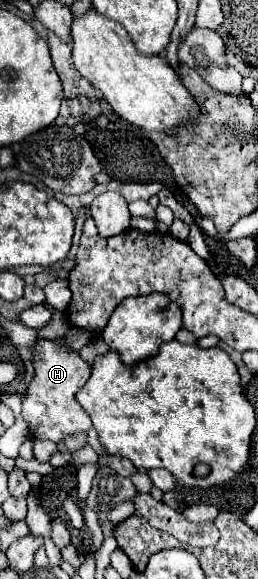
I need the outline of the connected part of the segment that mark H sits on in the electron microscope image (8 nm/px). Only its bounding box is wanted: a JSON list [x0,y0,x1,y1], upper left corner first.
[23,341,93,443]

